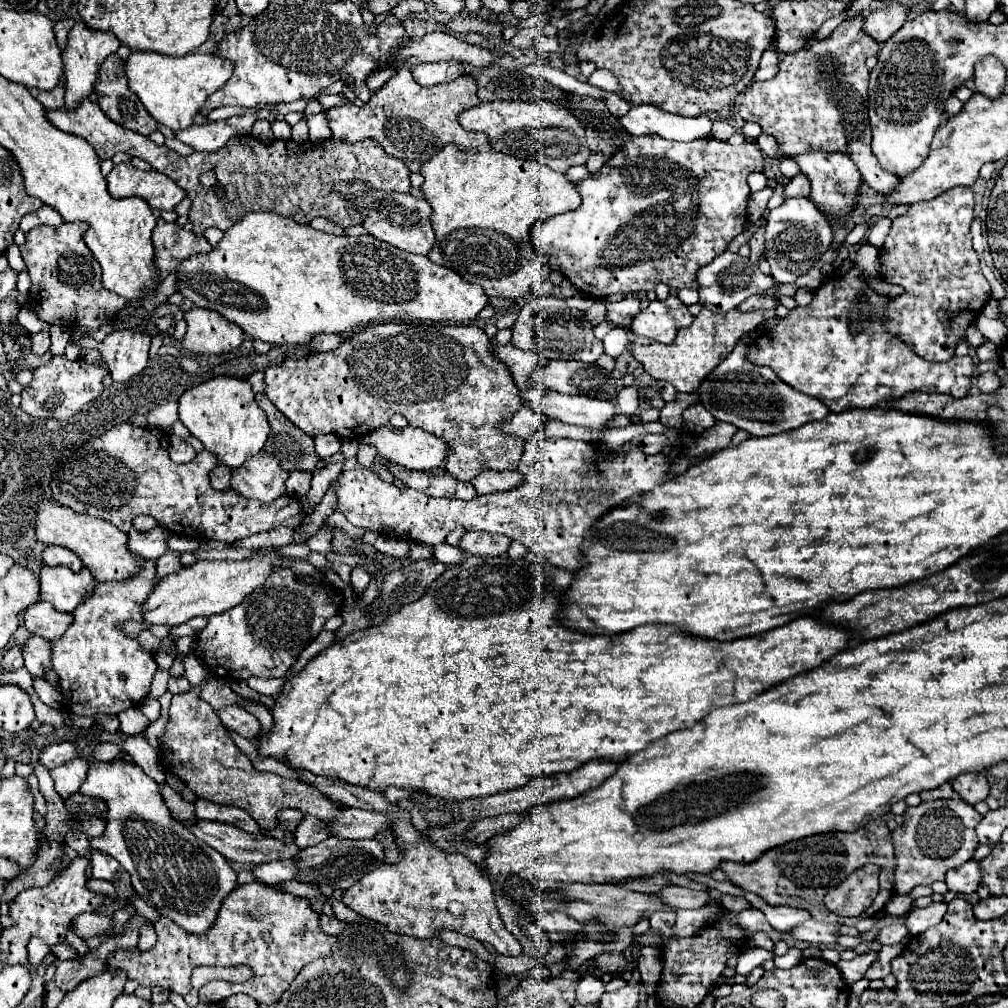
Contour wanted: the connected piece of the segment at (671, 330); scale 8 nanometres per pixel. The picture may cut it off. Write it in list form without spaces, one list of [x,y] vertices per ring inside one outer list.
[[[673,294],[665,300],[653,300],[645,310],[641,310],[629,330],[637,336],[647,336],[661,344],[671,344],[679,328],[691,326],[693,316],[689,314],[687,306]]]

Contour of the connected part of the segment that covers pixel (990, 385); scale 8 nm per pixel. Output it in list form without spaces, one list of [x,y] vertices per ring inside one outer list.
[[[985,372],[985,374],[977,376],[977,388],[981,392],[985,392],[985,394],[995,392],[999,386],[1001,386],[1001,380],[999,380],[999,376],[995,372]]]

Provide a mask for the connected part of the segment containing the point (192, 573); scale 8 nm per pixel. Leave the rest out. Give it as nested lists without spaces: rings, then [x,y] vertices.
[[[271,548],[255,550],[255,556],[251,560],[233,562],[233,560],[197,560],[193,566],[181,568],[175,574],[169,574],[161,578],[153,590],[149,592],[147,600],[143,602],[143,622],[149,626],[179,626],[193,616],[211,616],[211,614],[223,614],[237,606],[251,590],[261,586],[275,570],[275,560],[283,558]]]

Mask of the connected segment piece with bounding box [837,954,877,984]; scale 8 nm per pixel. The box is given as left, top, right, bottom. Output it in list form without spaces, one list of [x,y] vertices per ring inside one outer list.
[[[859,954],[859,956],[855,956],[849,962],[843,962],[843,960],[837,962],[837,968],[843,974],[843,980],[847,984],[855,984],[857,980],[861,980],[865,970],[871,966],[873,958],[877,958],[877,954]]]

